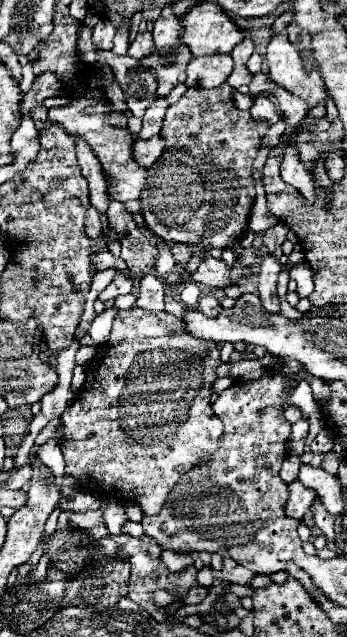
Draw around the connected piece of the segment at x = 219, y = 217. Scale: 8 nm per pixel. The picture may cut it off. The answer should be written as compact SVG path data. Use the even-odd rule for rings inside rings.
M222 83L214 89L188 89L182 99L168 107L160 137L166 147L162 157L148 169L146 187L142 189L142 217L146 227L162 237L164 241L202 245L206 249L212 247L228 247L240 243L248 229L250 209L256 197L254 179L252 179L252 163L258 153L258 145L262 135L266 133L266 123L256 123L248 111L240 111L232 99L232 87Z

